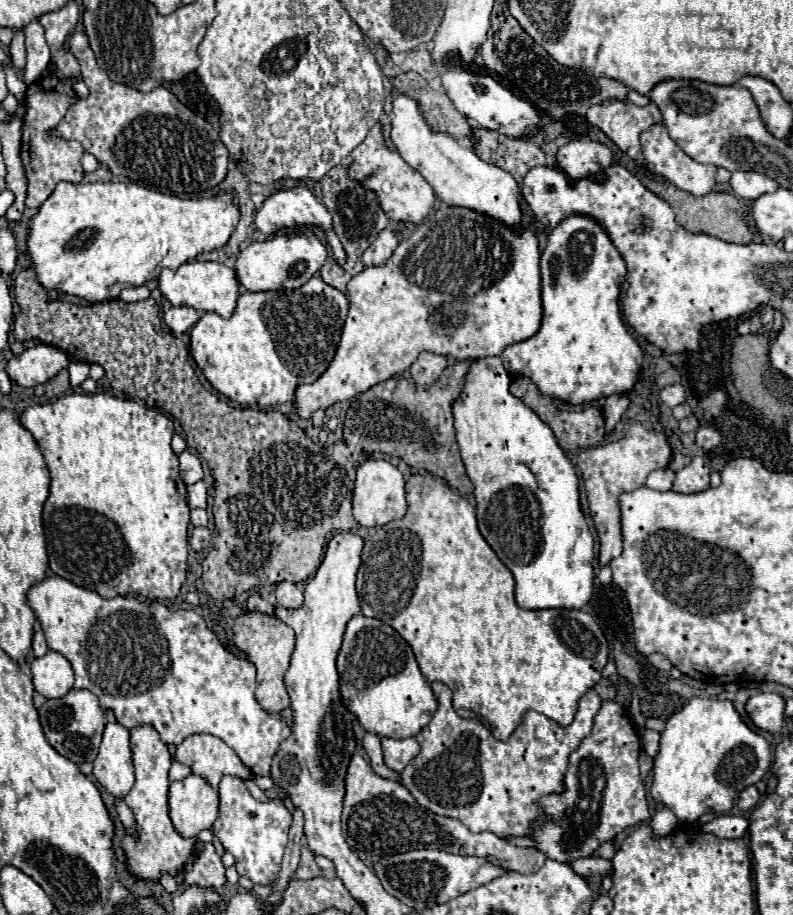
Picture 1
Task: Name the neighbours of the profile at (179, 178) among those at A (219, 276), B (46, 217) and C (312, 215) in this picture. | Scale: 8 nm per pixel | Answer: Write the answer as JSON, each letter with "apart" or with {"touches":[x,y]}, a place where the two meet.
{"A":"apart","B":{"touches":[156,190]},"C":"apart"}

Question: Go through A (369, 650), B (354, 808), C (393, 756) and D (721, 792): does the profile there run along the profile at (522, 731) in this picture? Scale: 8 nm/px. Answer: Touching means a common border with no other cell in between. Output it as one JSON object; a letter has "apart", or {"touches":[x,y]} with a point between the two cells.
{"A":{"touches":[435,711]},"B":{"touches":[446,816]},"C":{"touches":[415,757]},"D":"apart"}

